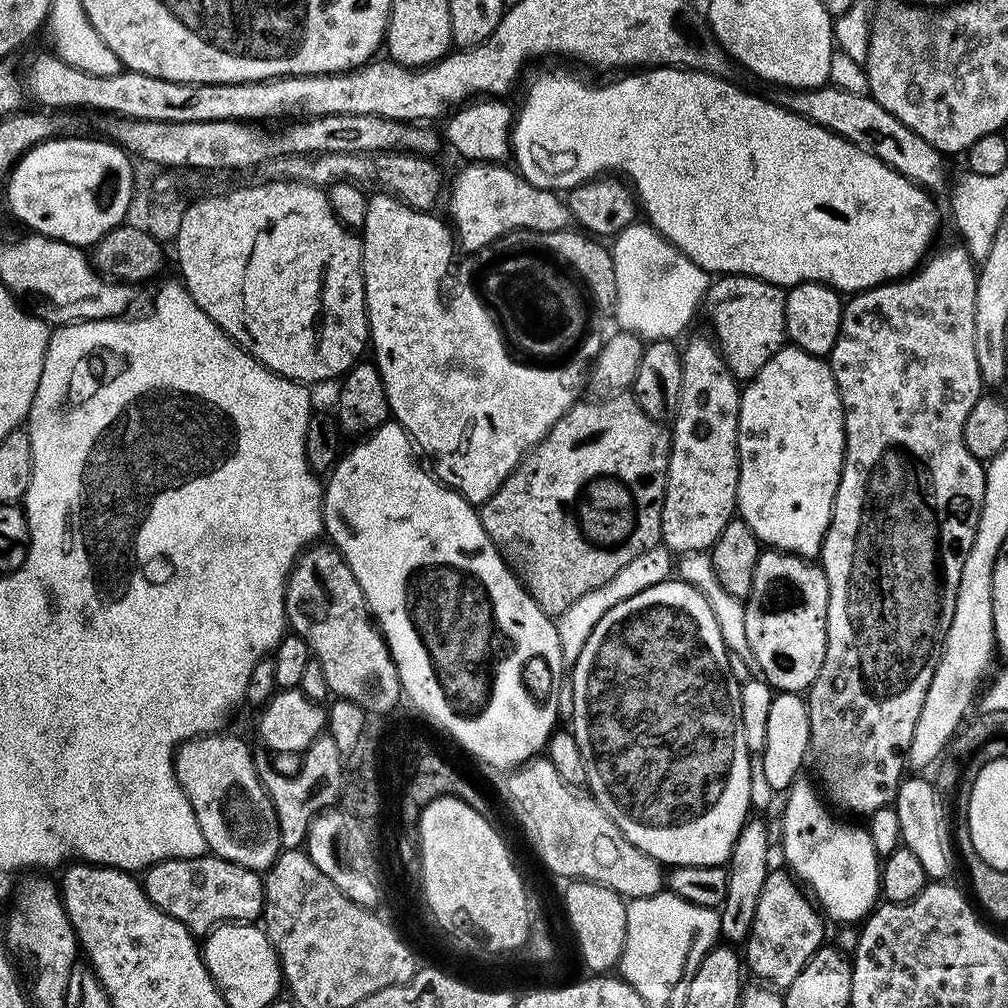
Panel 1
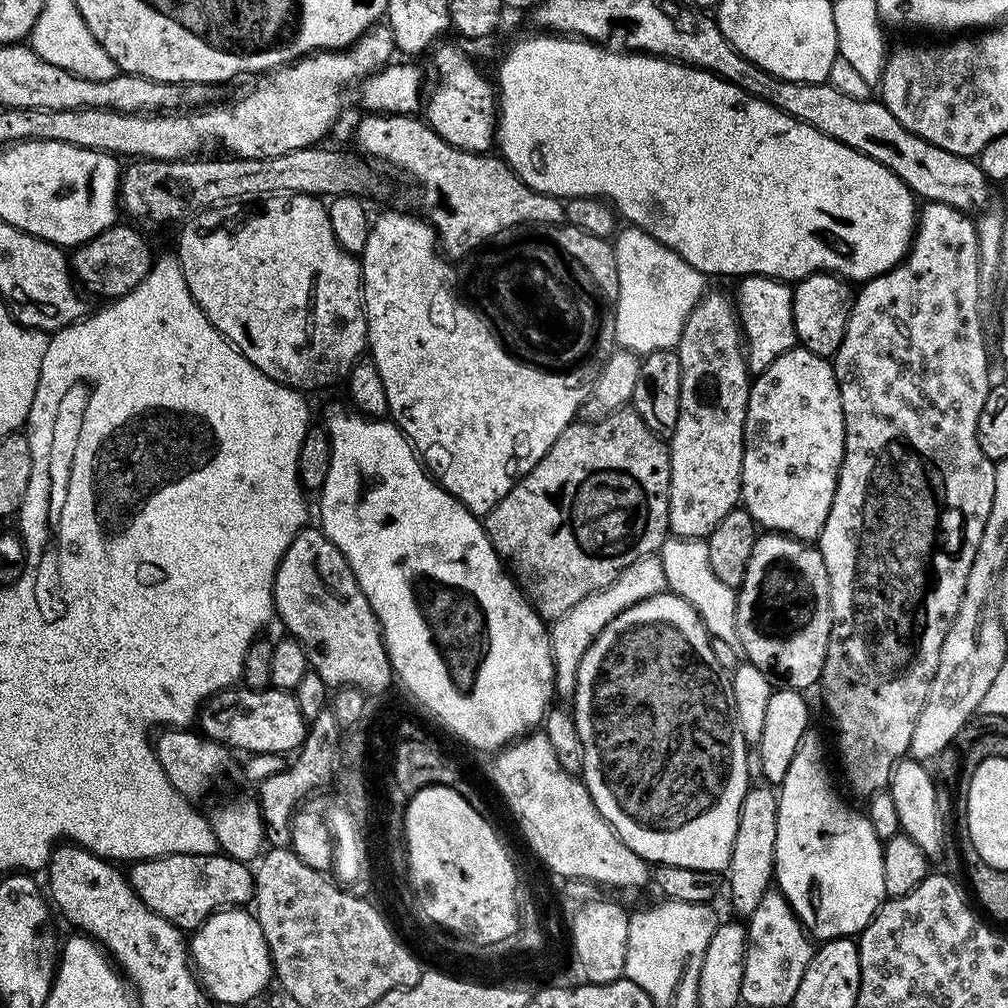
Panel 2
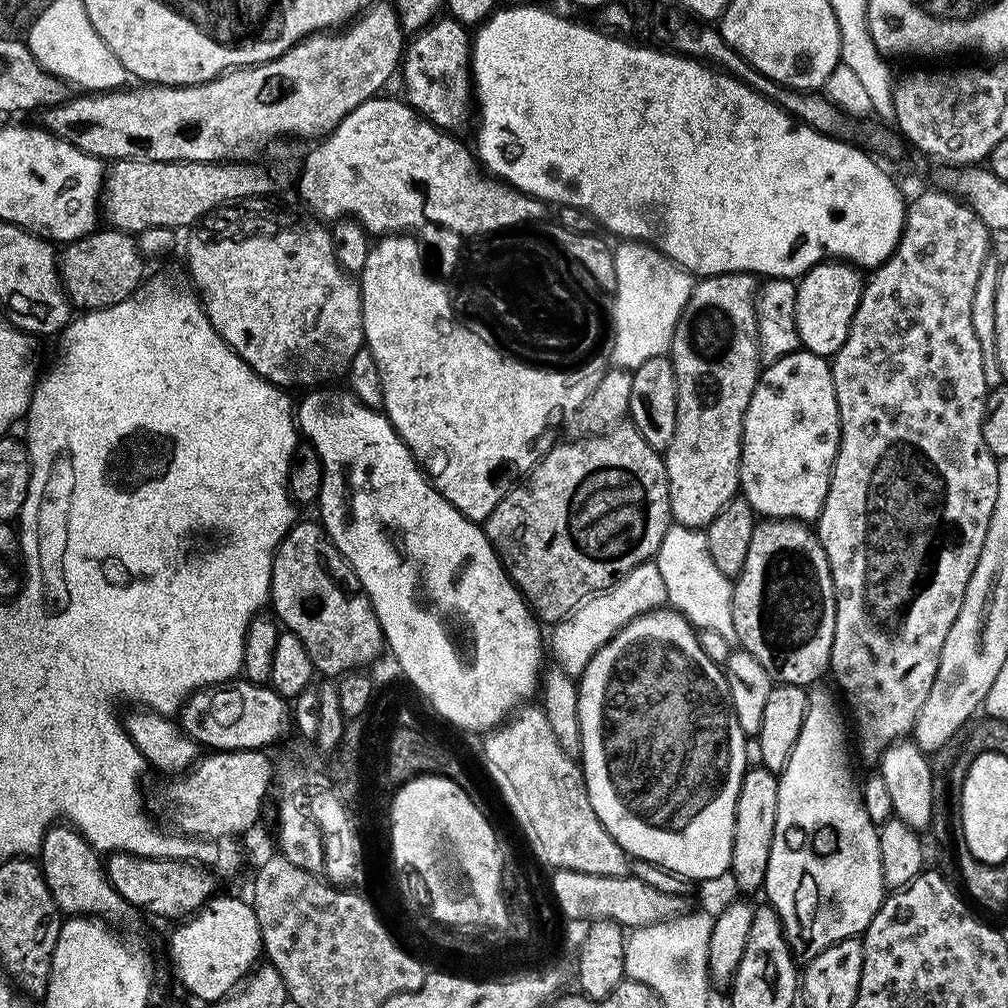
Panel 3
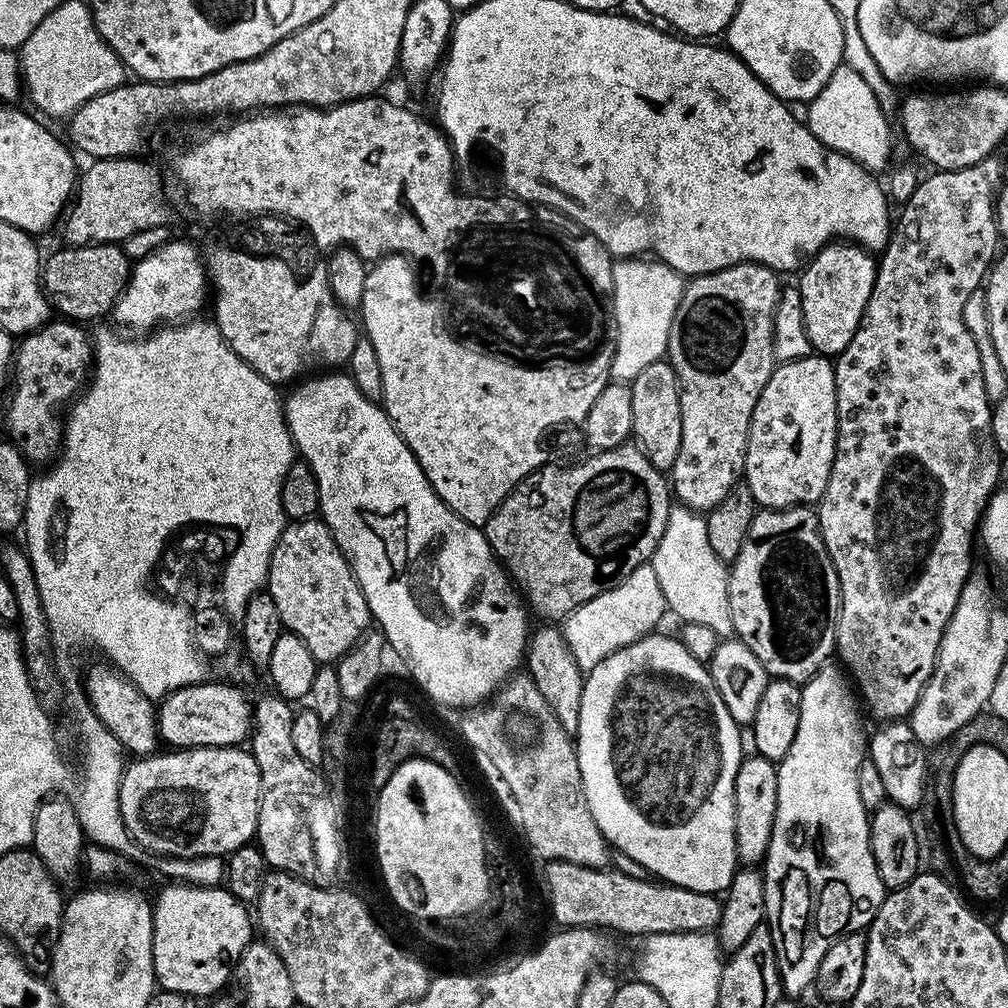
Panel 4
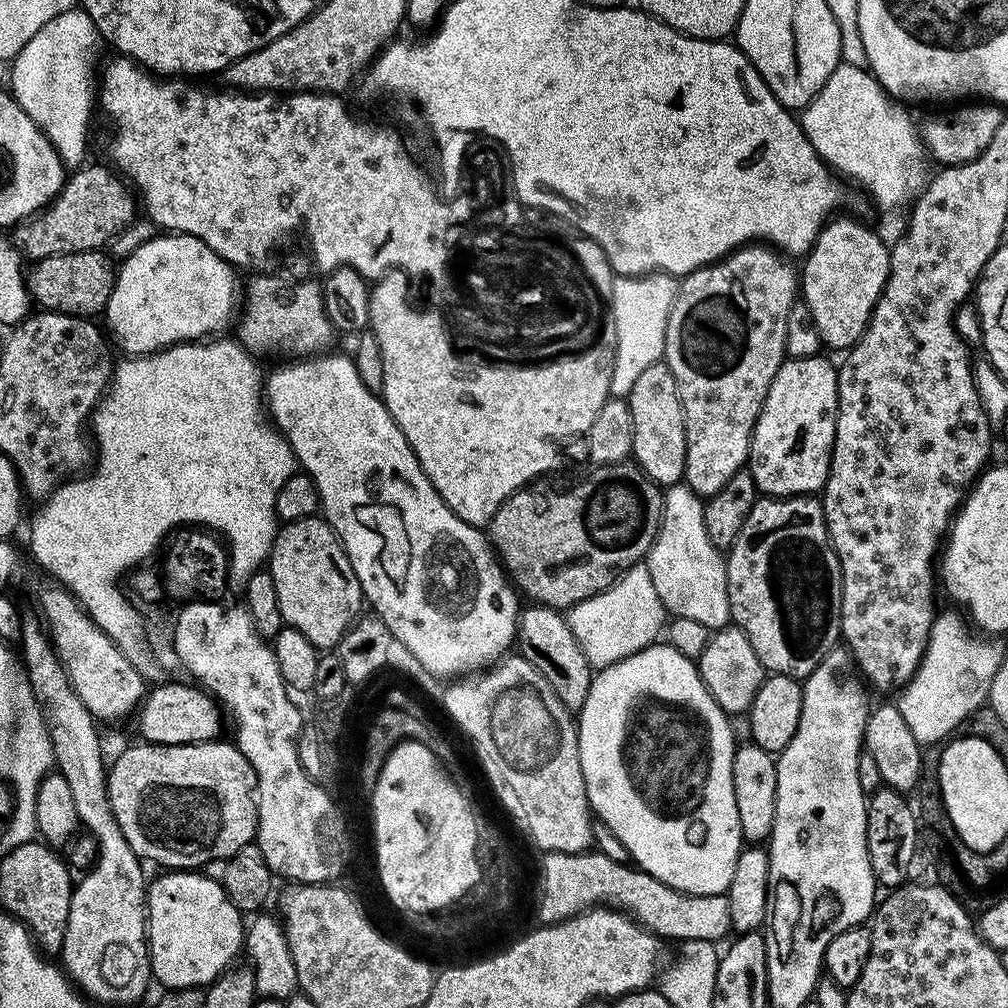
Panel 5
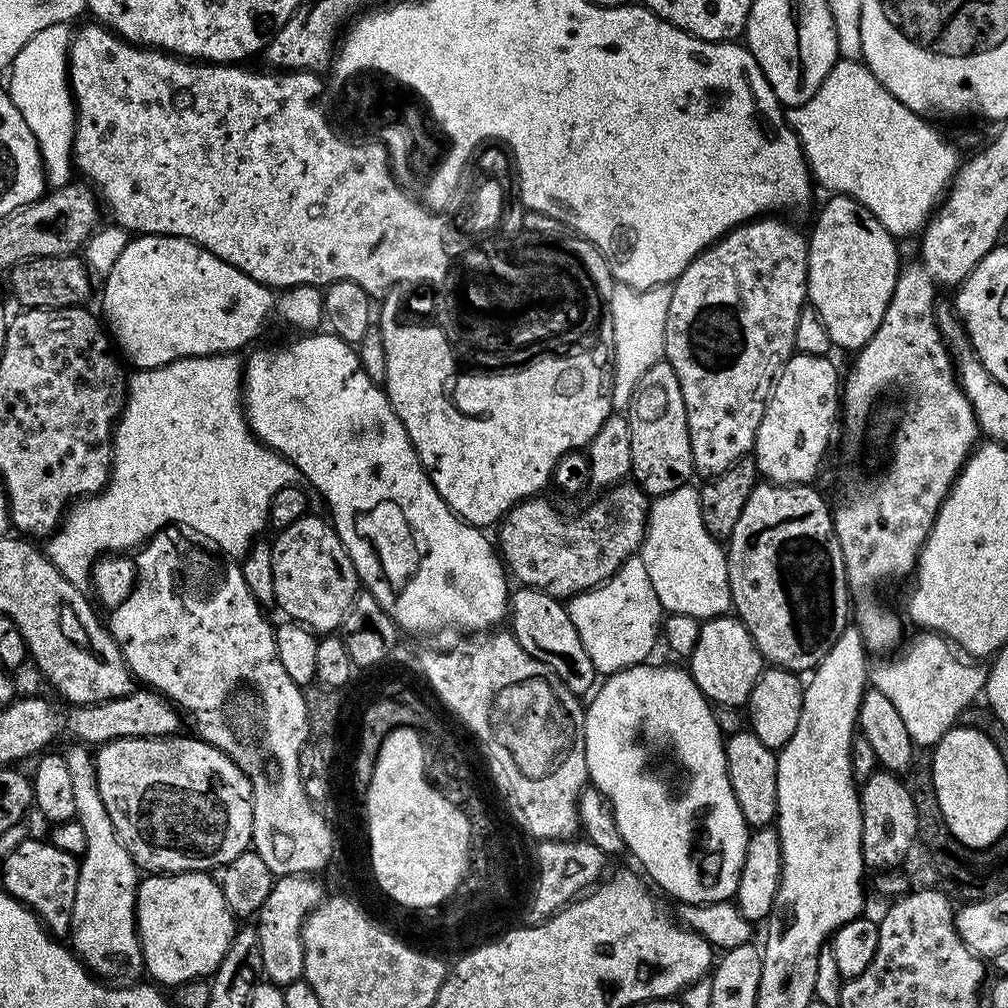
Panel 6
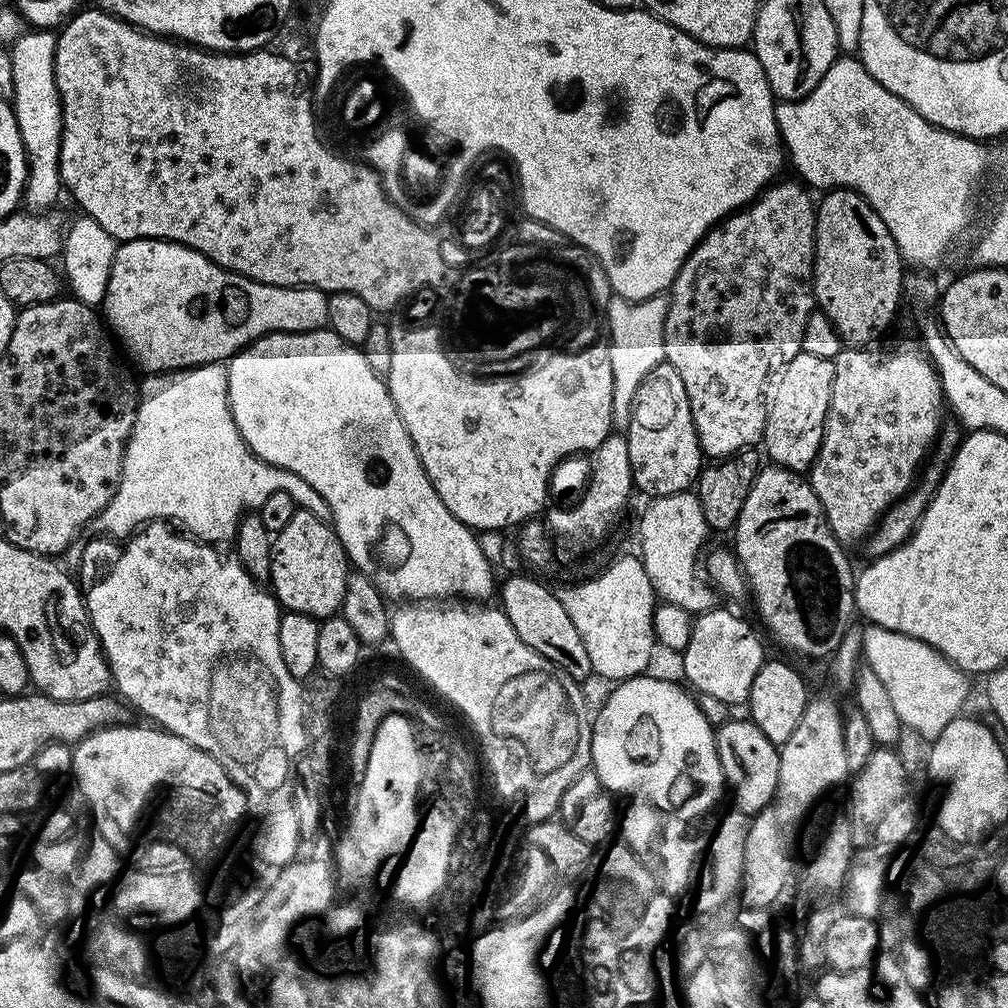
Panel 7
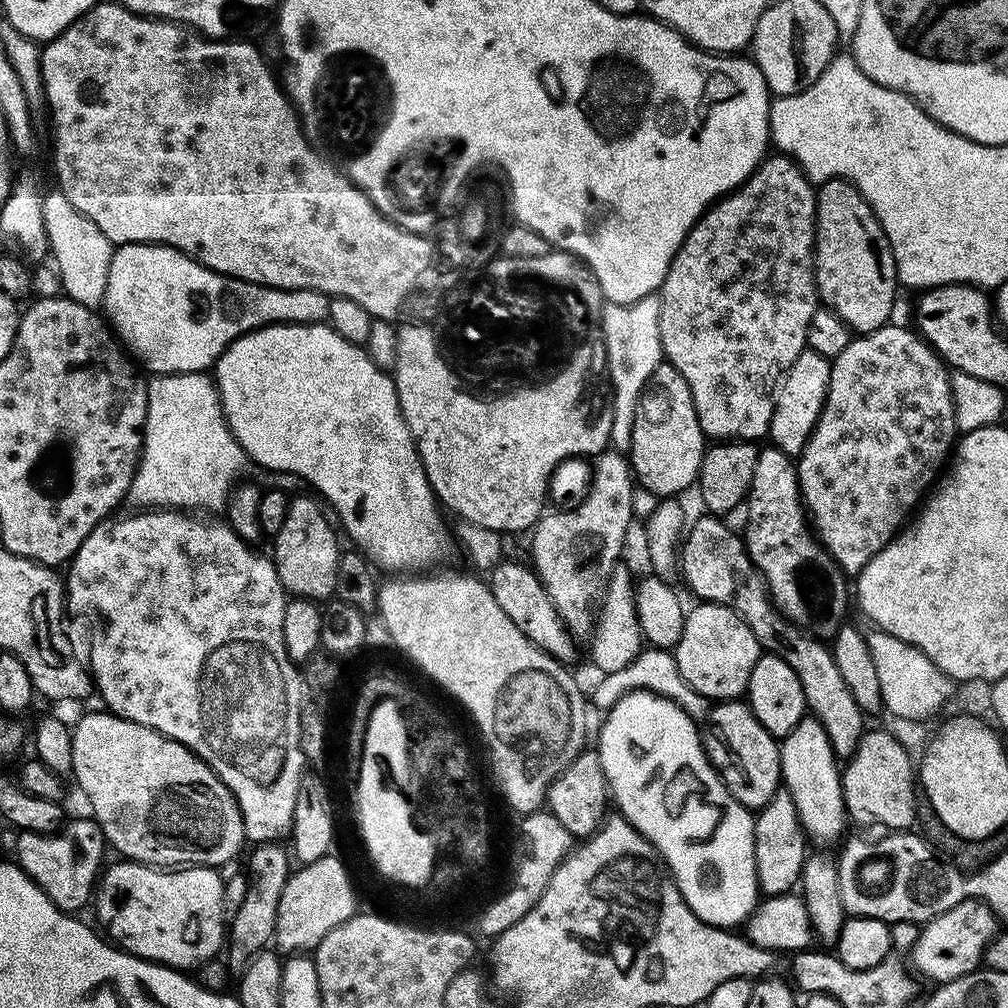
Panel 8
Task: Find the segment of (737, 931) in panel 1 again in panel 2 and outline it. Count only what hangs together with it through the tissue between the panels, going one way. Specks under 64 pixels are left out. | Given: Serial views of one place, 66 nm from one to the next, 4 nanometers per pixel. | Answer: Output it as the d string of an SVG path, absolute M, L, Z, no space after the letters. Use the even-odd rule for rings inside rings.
M760 782L749 787L748 793L742 798L742 806L738 814L738 830L734 834L734 846L730 850L730 862L726 869L728 876L728 900L740 918L747 918L754 914L754 910L762 902L762 897L768 893L774 884L776 859L774 846L778 838L778 792L775 787Z

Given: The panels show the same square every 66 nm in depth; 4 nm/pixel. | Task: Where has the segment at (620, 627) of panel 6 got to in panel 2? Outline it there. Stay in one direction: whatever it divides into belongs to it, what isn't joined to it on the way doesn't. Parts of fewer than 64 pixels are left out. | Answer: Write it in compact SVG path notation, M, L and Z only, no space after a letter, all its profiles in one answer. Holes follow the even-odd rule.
M659 555L643 556L638 558L622 574L618 574L616 581L578 602L574 610L570 610L562 618L551 621L550 646L552 647L552 661L554 662L554 674L556 675L556 696L559 699L571 701L576 694L576 679L578 678L578 666L582 662L582 654L590 650L594 638L602 634L602 630L622 610L634 606L639 600L645 600L651 596L657 596L659 592L669 591L666 580L666 572L663 569Z

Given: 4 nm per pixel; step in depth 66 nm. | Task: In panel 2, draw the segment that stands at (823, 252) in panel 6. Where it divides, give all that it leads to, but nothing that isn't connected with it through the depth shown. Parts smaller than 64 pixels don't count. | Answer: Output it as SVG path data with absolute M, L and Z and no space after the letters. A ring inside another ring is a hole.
M813 272L793 287L794 330L799 347L825 358L835 356L846 334L846 322L854 299L853 289L848 288L851 288L849 281L830 272Z

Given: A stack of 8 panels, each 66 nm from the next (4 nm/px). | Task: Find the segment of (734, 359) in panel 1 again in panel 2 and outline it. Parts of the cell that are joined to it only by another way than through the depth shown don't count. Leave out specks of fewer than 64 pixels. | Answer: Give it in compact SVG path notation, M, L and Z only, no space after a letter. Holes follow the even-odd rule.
M746 276L739 281L734 295L736 316L740 319L740 331L746 345L749 373L765 372L782 354L797 347L794 330L794 302L791 283L774 276Z

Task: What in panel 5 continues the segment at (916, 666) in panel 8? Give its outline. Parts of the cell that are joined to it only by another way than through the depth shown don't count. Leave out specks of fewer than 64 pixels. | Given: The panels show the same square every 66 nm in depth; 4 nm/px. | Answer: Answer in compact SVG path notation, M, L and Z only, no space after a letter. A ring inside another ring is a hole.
M941 611L932 621L924 659L899 693L902 718L906 718L910 734L914 734L921 746L936 746L947 741L964 719L965 723L985 707L994 674L998 674L998 666L1006 655L1006 648L996 641L999 639L977 634L969 621L956 612Z

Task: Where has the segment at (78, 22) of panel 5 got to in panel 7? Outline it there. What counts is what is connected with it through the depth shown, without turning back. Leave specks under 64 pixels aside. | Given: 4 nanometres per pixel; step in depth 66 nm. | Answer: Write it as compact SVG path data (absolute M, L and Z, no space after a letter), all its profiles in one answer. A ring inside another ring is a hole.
M28 30L11 41L14 82L10 93L16 109L18 130L28 153L28 183L24 185L23 203L32 210L48 210L62 196L60 183L60 135L62 114L60 95L54 74L57 33L52 30ZM28 203L28 204L27 204Z

